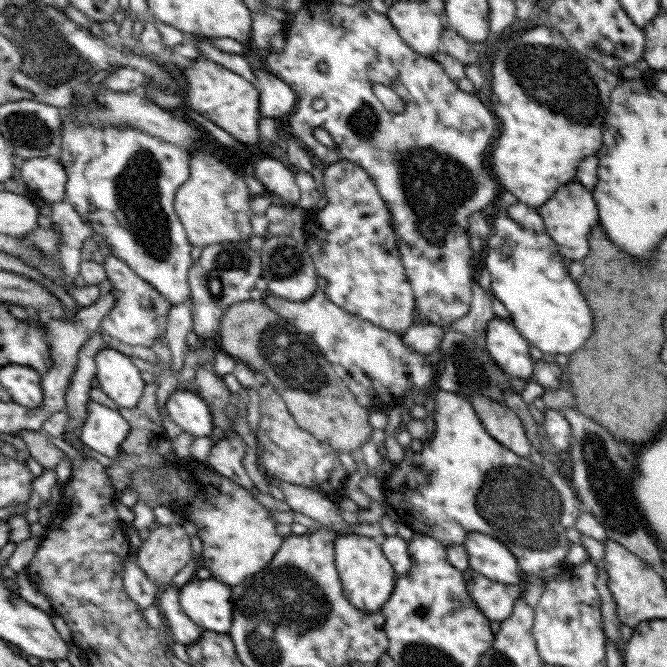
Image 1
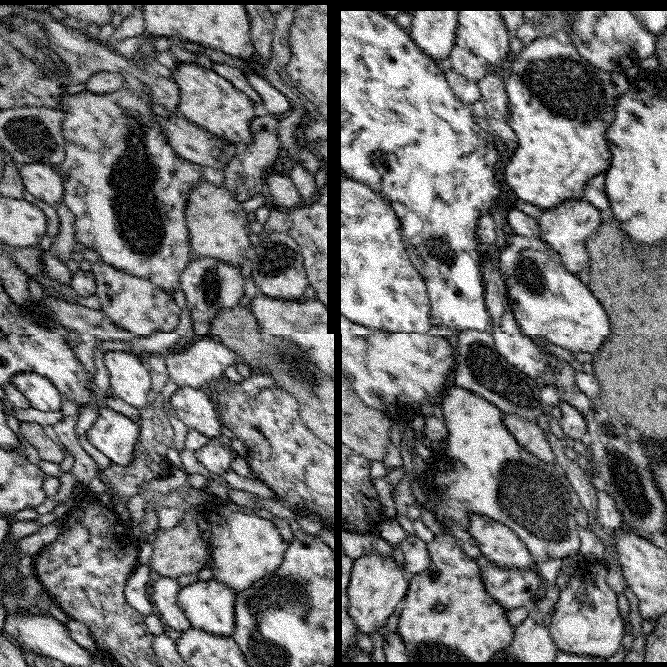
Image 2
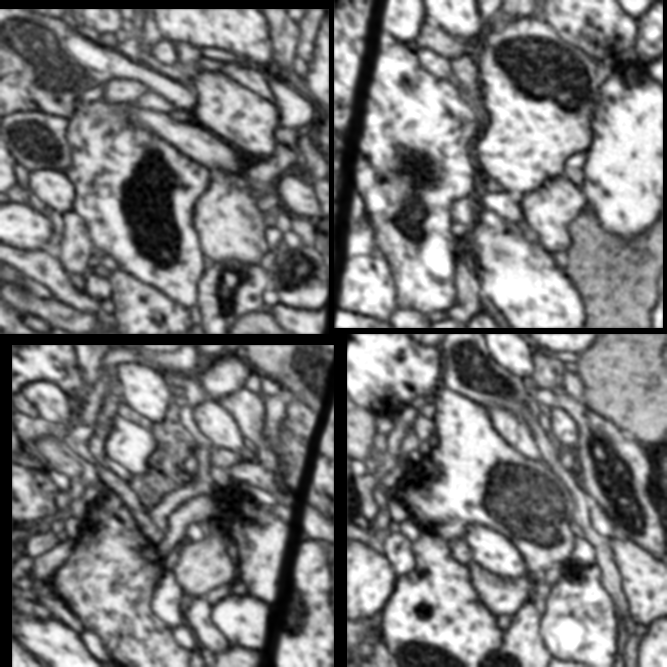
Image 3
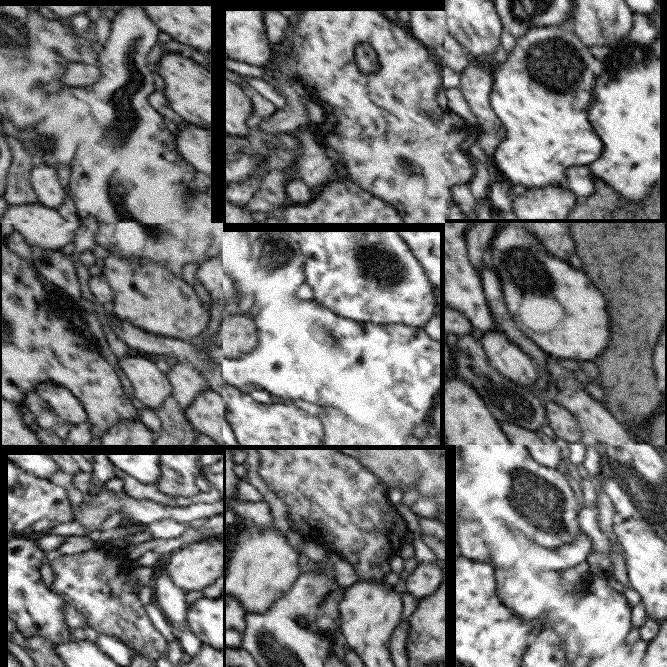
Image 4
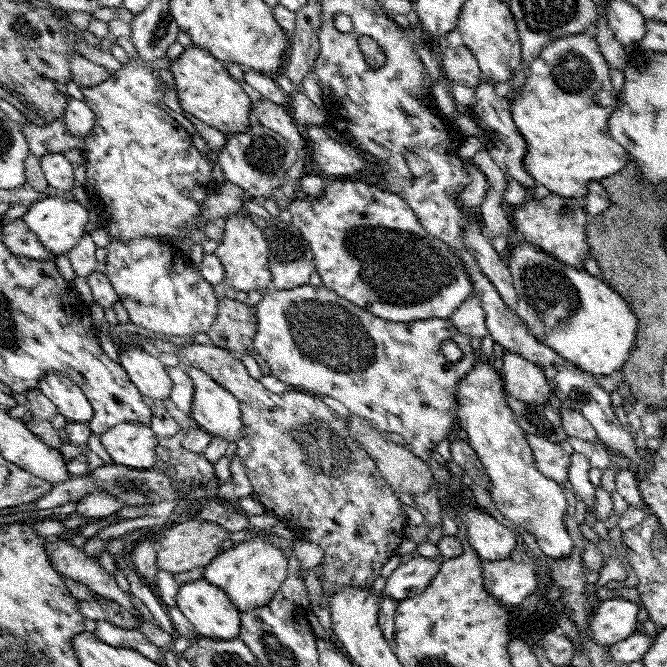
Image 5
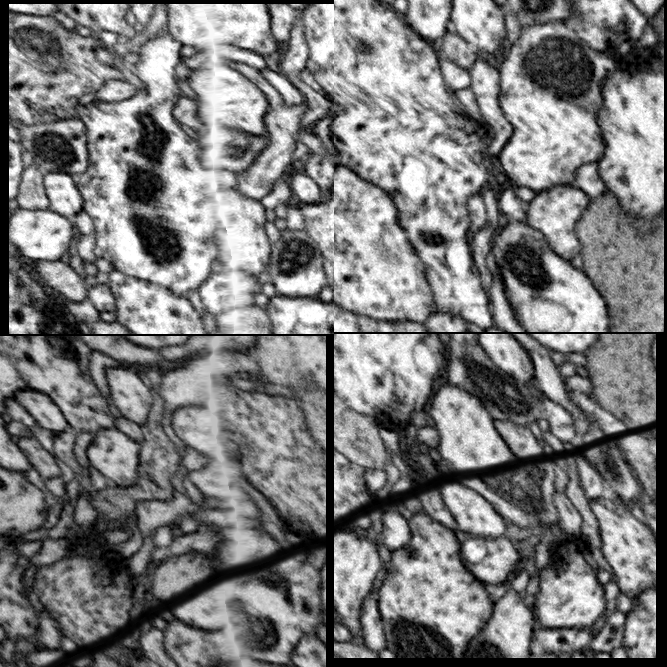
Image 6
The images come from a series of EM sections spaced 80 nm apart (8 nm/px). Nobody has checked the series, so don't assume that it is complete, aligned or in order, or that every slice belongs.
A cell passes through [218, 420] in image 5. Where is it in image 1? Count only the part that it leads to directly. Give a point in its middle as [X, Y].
[189, 409]

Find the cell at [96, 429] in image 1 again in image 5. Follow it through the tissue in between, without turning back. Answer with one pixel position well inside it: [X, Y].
[132, 445]

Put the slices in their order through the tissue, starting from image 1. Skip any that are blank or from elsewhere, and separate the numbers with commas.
1, 3, 2, 6, 4, 5

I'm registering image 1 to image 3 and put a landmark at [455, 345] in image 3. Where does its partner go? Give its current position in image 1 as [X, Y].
[455, 348]

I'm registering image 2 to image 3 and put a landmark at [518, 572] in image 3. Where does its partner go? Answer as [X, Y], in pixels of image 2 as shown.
[523, 568]

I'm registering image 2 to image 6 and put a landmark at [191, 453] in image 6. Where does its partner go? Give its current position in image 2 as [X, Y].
[194, 433]

